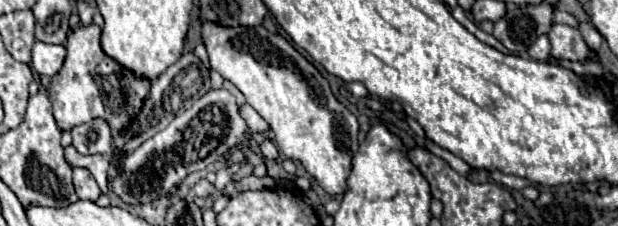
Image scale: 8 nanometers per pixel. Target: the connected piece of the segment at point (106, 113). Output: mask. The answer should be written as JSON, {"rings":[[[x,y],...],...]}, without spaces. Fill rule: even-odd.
{"rings":[[[90,24],[88,28],[78,26],[68,34],[68,56],[62,70],[52,76],[48,88],[48,98],[52,102],[54,118],[60,130],[72,130],[78,124],[102,118],[108,122],[112,136],[118,136],[130,128],[132,120],[140,114],[144,100],[150,92],[152,80],[136,76],[132,70],[120,66],[114,58],[104,54],[100,36],[102,30],[96,24]]]}

